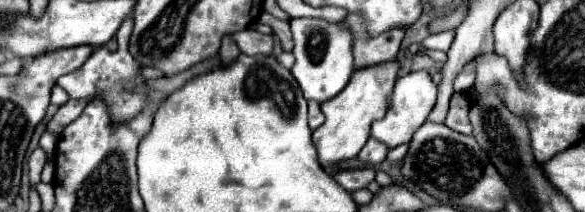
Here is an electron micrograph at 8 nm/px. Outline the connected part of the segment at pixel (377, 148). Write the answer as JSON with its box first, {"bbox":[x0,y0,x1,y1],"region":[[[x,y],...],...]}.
{"bbox":[358,138,388,164],"region":[[[370,138],[370,140],[366,142],[366,146],[360,150],[358,158],[360,158],[362,162],[366,162],[366,164],[380,164],[382,160],[386,160],[386,154],[388,154],[386,144],[382,144],[380,140]]]}

